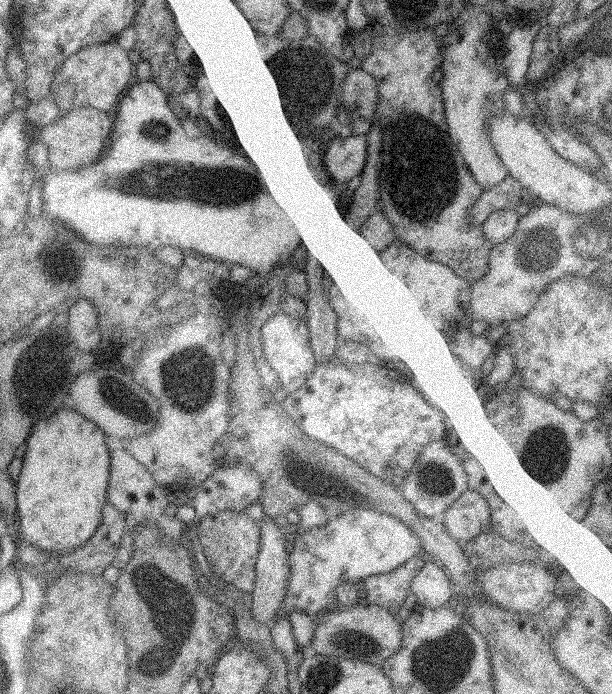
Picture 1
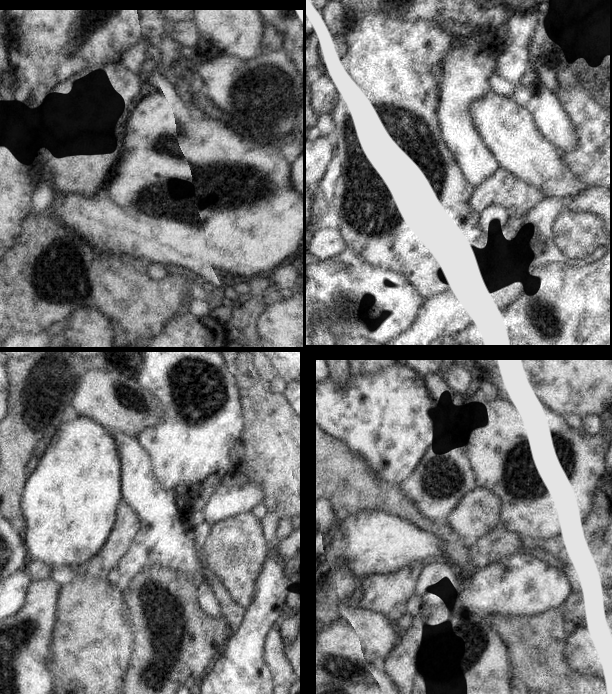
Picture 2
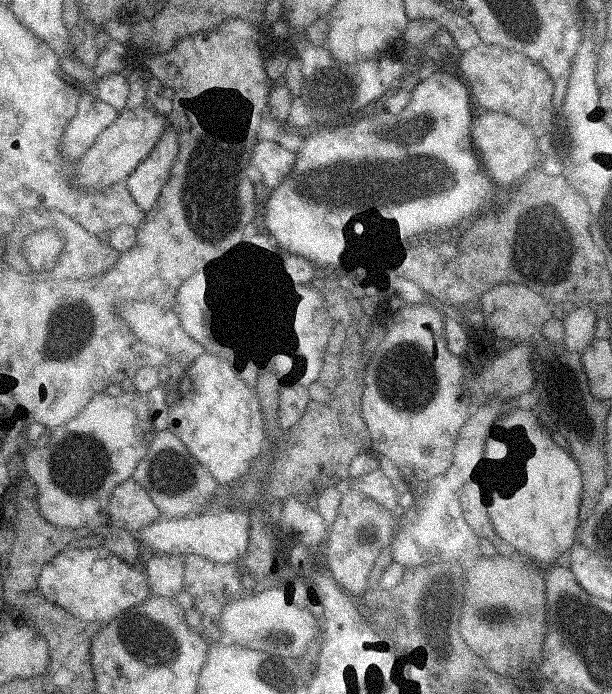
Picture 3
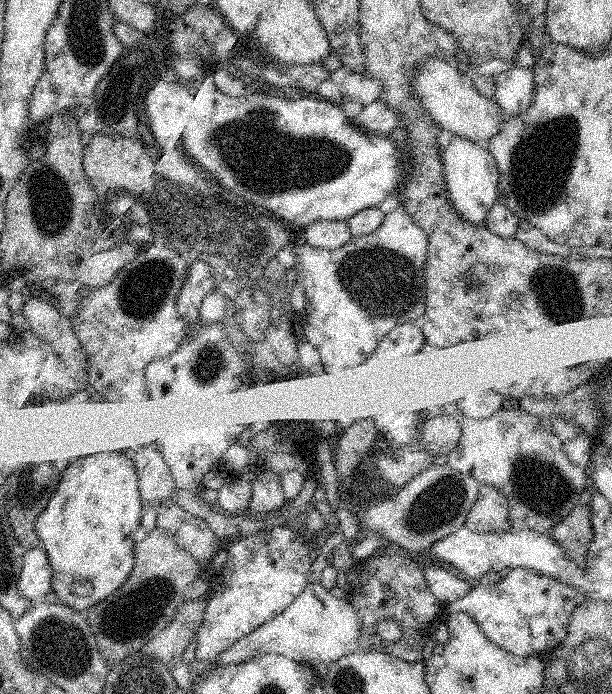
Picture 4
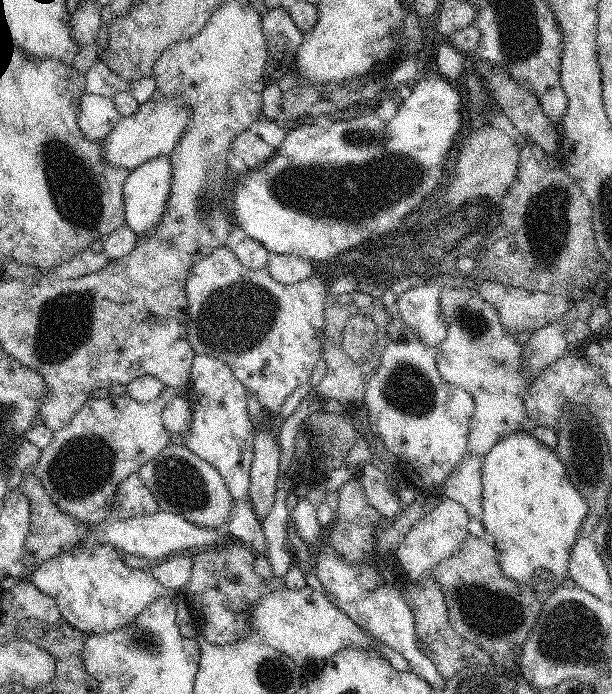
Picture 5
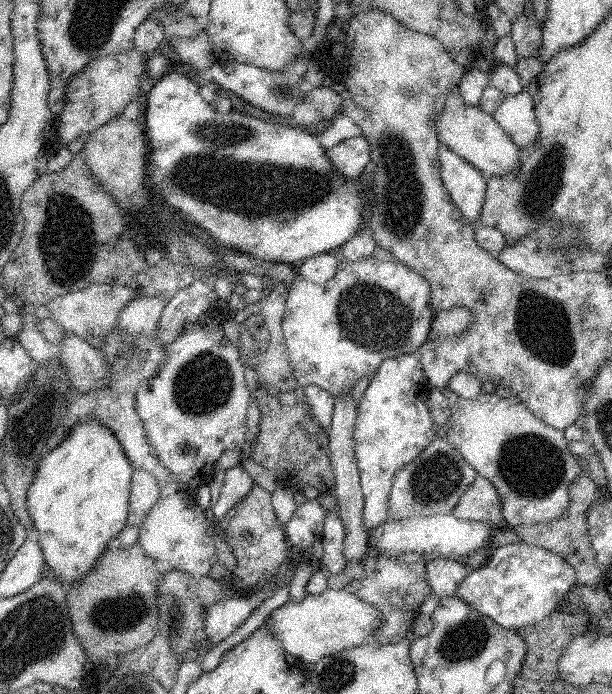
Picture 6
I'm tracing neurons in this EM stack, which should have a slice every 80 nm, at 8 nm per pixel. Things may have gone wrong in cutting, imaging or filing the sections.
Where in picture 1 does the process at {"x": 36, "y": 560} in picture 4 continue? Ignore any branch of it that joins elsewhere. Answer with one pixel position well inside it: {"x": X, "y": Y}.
{"x": 5, "y": 596}

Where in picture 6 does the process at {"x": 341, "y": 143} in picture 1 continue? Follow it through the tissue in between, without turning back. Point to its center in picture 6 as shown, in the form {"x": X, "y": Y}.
{"x": 351, "y": 158}

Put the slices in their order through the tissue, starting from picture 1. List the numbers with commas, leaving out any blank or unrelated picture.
1, 2, 3, 6, 5, 4

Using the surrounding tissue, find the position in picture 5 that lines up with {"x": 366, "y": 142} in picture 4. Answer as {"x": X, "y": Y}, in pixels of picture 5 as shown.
{"x": 250, "y": 171}

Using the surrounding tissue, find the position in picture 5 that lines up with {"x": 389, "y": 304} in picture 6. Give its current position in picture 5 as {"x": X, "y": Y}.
{"x": 222, "y": 304}

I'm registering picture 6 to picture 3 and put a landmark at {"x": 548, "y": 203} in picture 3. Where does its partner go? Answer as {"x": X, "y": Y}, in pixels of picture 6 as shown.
{"x": 63, "y": 203}

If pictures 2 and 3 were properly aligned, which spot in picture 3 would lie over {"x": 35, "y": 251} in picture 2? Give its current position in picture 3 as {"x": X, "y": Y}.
{"x": 565, "y": 226}

